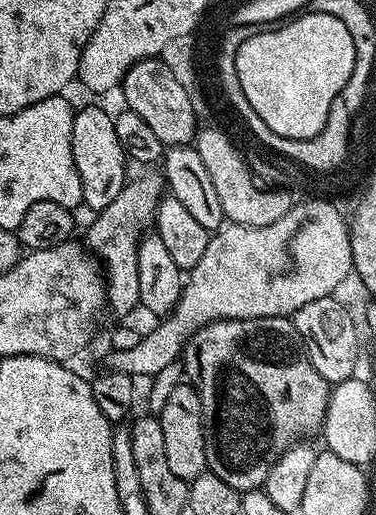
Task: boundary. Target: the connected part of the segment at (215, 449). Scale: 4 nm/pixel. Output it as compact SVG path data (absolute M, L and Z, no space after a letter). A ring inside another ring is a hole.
M262 316L252 320L215 320L212 324L206 324L203 328L198 328L192 334L187 343L183 345L181 353L181 368L187 371L186 379L189 381L195 393L201 398L201 418L203 419L203 433L205 434L205 458L207 459L207 471L212 472L221 482L225 482L236 492L253 492L262 489L267 481L267 475L271 467L285 454L285 450L292 444L300 443L304 438L320 431L323 427L323 419L329 406L332 385L327 383L317 370L313 370L313 362L307 360L307 354L303 351L297 330L295 329L294 319L286 316Z

